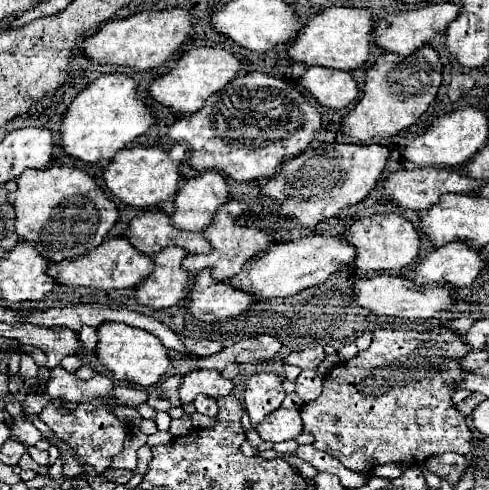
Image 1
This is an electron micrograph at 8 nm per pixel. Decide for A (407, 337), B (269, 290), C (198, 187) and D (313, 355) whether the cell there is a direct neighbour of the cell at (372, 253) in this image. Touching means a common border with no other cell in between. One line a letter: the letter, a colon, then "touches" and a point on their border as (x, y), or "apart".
A: apart
B: touches (354, 246)
C: apart
D: apart

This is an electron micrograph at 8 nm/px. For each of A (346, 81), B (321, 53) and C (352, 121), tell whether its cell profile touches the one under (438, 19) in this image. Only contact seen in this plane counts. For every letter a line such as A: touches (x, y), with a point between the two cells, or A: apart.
A: apart
B: touches (373, 30)
C: touches (409, 54)

